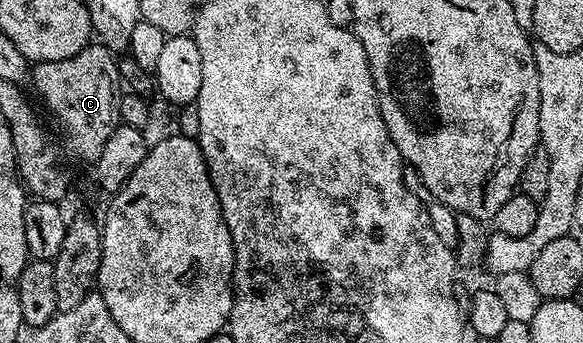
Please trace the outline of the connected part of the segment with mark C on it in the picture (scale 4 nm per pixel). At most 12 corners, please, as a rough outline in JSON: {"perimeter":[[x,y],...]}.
{"perimeter":[[88,43],[29,73],[67,145],[93,163],[114,131],[116,54]]}

